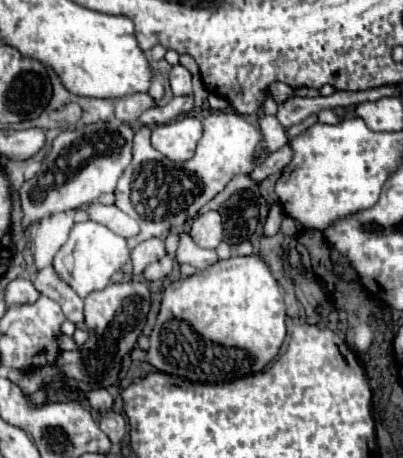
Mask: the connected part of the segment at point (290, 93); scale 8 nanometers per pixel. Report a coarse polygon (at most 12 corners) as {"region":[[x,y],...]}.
{"region":[[282,83],[270,85],[270,95],[276,103],[294,97],[294,89]]}

